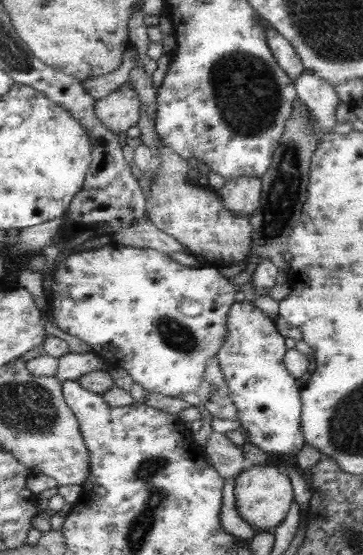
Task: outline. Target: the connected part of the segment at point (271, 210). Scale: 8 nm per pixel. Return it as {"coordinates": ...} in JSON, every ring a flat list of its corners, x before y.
{"coordinates":[[299,98,295,102,295,112,292,114,290,120,287,121,287,128,281,139,281,146,276,150,273,157,273,162,268,173,265,173,263,177,263,201,260,207,254,212,253,217,250,219,253,225,254,232,252,232,253,242,252,249,246,259,242,259,240,263,232,263,230,267,218,267,218,271,222,273,223,277,230,278,231,280,244,270,248,263,254,259,254,255,257,255,257,265,265,259,271,259,280,269,287,267,285,271,288,274,290,270,289,263,293,255,290,251,290,238,293,229,300,223,305,203,309,198,309,183,311,180,311,163,313,155,320,143,318,143,313,129,311,129,311,123,309,123,310,109]]}

